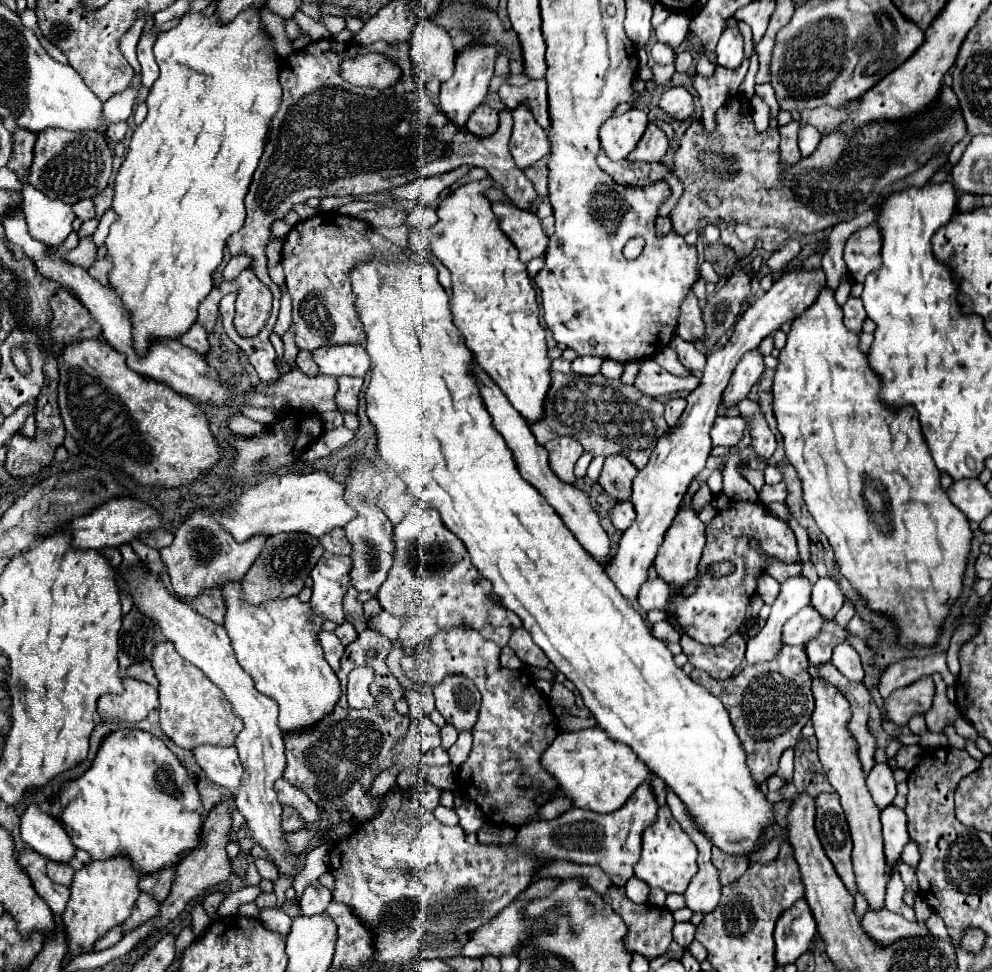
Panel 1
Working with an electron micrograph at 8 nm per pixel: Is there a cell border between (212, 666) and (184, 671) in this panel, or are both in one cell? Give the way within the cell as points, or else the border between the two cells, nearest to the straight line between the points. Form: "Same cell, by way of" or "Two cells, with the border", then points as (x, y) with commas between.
Two cells, with the border (167, 640), (174, 644), (178, 654), (181, 654), (184, 660), (188, 660), (188, 662), (200, 668), (222, 690), (230, 701), (236, 716)

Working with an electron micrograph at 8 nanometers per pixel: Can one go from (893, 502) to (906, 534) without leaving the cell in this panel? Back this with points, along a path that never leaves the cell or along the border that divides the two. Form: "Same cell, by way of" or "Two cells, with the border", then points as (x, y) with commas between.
Same cell, by way of (904, 534)

